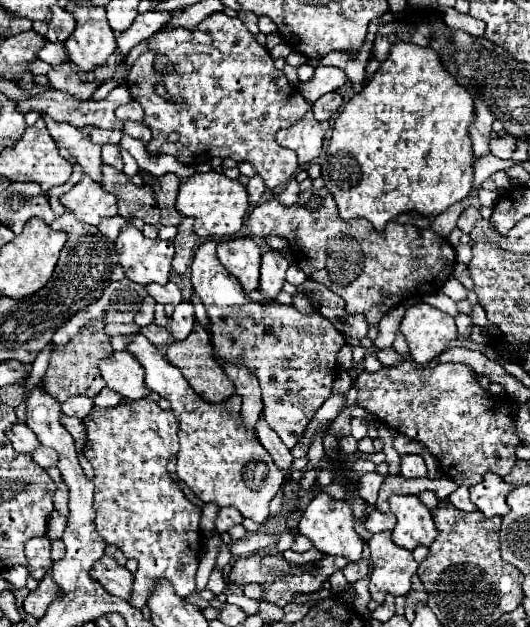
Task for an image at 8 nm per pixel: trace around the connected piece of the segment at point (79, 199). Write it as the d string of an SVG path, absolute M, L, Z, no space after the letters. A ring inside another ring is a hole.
M82 175L82 179L60 197L60 203L72 211L78 221L90 225L98 225L104 217L118 215L114 195L106 193L102 185L92 181L88 175Z

